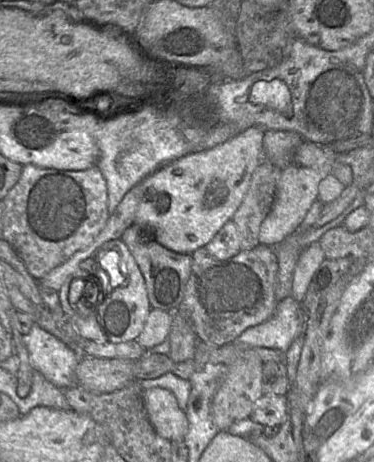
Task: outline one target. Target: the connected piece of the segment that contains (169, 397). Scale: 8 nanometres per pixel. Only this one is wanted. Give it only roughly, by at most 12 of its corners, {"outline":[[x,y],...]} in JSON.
{"outline":[[143,390],[158,435],[183,441],[188,420],[174,394]]}

